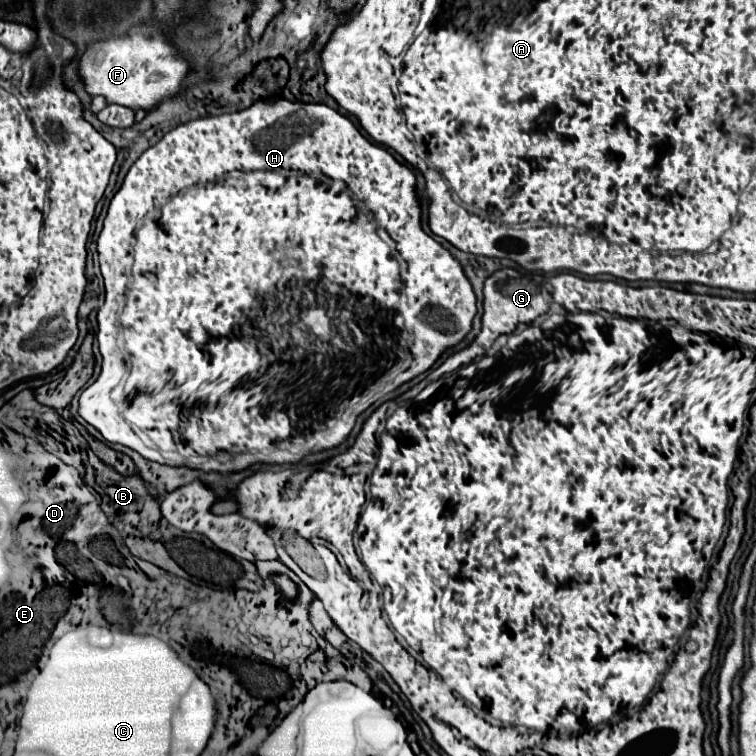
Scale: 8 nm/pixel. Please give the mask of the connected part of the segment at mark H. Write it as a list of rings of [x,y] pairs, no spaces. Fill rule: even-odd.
[[[289,100],[255,102],[247,110],[191,120],[167,132],[155,146],[145,150],[139,156],[139,160],[129,168],[121,188],[117,190],[117,194],[109,204],[103,230],[97,238],[99,264],[105,280],[105,302],[97,314],[99,320],[97,340],[99,350],[103,354],[103,370],[101,376],[83,390],[79,398],[79,416],[91,426],[95,426],[107,442],[133,448],[147,460],[167,464],[167,450],[171,450],[169,462],[171,466],[187,464],[189,468],[199,468],[205,472],[241,470],[253,462],[279,462],[279,464],[297,462],[309,452],[341,444],[351,432],[355,418],[393,386],[393,380],[391,384],[379,386],[377,384],[379,376],[389,372],[389,378],[392,379],[392,375],[397,375],[395,376],[397,388],[403,382],[409,382],[411,378],[429,370],[445,348],[455,346],[465,338],[465,334],[471,330],[473,316],[477,312],[475,294],[467,276],[463,274],[461,264],[439,242],[435,242],[421,230],[419,220],[421,210],[417,206],[413,190],[415,190],[415,174],[409,166],[397,162],[385,148],[369,142],[353,126],[349,118],[341,116],[337,110],[325,104],[303,104]],[[377,228],[383,228],[395,240],[397,256],[393,256],[391,248],[377,236]],[[409,320],[411,322],[421,320],[419,336],[405,326],[409,324]],[[121,382],[123,396],[115,394],[115,400],[119,400],[117,406],[117,402],[111,398],[111,392]]]

